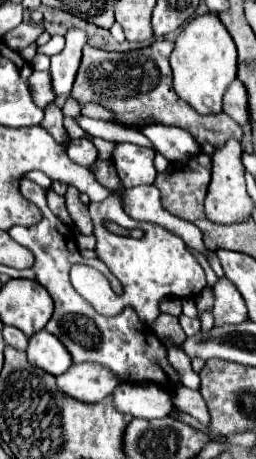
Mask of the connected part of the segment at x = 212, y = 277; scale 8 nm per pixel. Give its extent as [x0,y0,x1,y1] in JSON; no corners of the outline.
[187,246,218,287]

